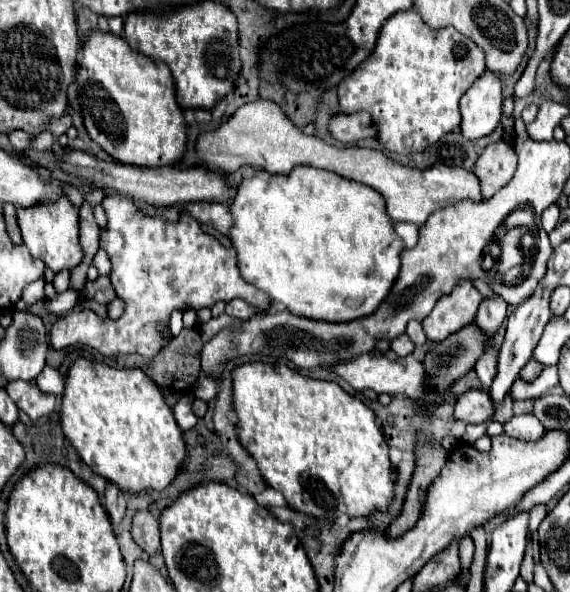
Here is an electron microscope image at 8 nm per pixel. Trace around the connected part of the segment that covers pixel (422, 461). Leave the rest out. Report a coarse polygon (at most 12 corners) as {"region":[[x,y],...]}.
{"region":[[417,450],[417,468],[399,518],[387,538],[399,538],[419,520],[427,490],[441,474],[447,452]]}

